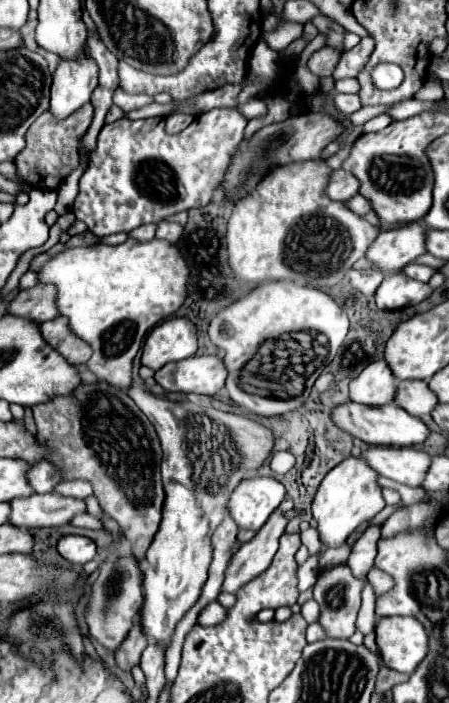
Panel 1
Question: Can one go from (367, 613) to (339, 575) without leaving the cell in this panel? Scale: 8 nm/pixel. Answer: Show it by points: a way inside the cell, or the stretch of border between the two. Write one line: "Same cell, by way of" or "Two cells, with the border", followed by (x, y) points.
Two cells, with the border (356, 630), (356, 621), (358, 618), (360, 607), (362, 606), (362, 591), (365, 587), (366, 581)

